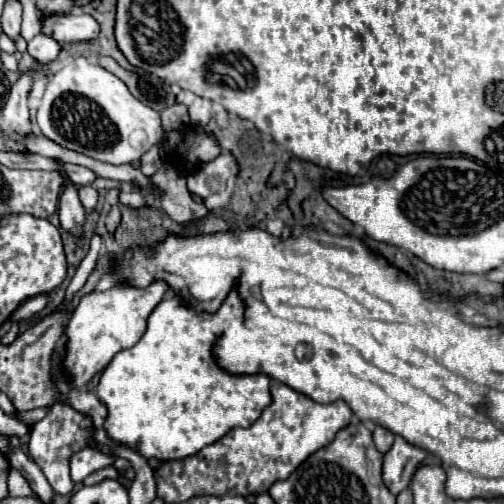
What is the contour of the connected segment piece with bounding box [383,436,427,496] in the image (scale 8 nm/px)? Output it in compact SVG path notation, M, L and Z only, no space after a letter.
M395 438L395 444L383 458L383 482L393 496L405 490L415 474L415 470L423 464L427 452L409 444L403 438Z

